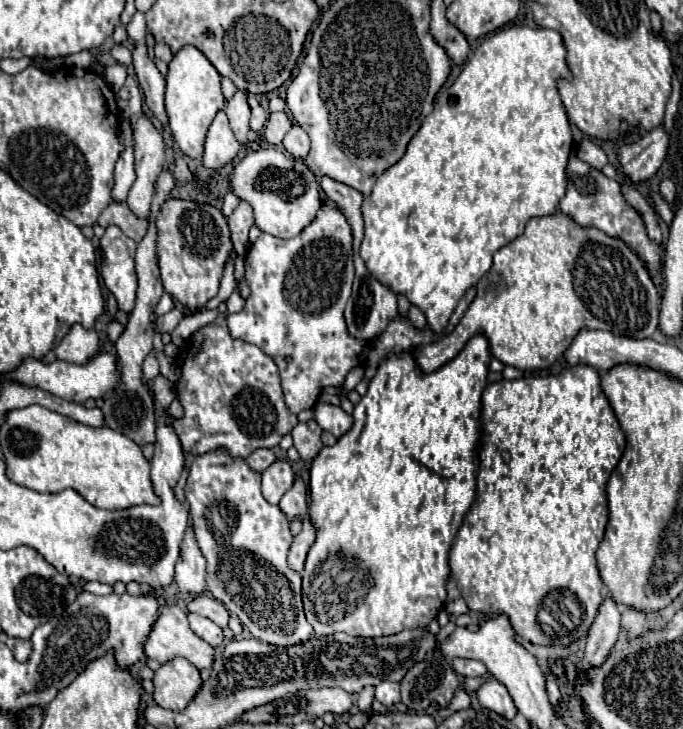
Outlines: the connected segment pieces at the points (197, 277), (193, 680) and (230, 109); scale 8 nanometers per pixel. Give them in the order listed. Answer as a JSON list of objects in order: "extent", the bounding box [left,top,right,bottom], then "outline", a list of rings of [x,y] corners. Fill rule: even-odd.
[{"extent":[158,200,232,310],"outline":[[[168,200],[158,216],[158,264],[164,290],[184,308],[196,310],[216,296],[220,276],[232,250],[230,230],[220,210],[208,204]]]},{"extent":[154,658,202,712],"outline":[[[182,658],[162,664],[154,676],[154,700],[158,706],[174,712],[186,710],[202,688],[200,672]]]},{"extent":[226,90,250,144],"outline":[[[236,90],[232,100],[226,102],[226,114],[230,120],[230,126],[238,140],[246,144],[246,134],[248,134],[248,122],[250,122],[250,106],[248,106],[248,92],[246,90]]]}]

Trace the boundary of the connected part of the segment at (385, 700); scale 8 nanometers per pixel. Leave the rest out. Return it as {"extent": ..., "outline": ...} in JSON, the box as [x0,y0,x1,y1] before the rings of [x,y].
{"extent":[376,682,400,708],"outline":[[[382,682],[376,686],[376,700],[386,708],[392,708],[400,702],[400,684],[398,682]]]}

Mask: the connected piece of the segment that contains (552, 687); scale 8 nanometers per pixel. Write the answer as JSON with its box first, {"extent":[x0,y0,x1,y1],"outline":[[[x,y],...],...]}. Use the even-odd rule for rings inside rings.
{"extent":[546,678,562,706],"outline":[[[550,678],[550,680],[546,682],[546,692],[548,692],[550,704],[552,704],[552,706],[558,706],[558,702],[560,702],[560,698],[562,698],[562,692],[560,692],[560,686],[558,686],[556,678]]]}

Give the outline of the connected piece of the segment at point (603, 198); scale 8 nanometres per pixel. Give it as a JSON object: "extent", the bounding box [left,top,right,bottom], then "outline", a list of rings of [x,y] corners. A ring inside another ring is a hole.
{"extent":[560,156,664,286],"outline":[[[570,156],[570,162],[568,162],[568,190],[566,190],[566,196],[560,200],[560,212],[570,216],[582,228],[598,228],[612,238],[620,238],[646,264],[654,284],[660,286],[664,282],[662,268],[660,268],[662,248],[660,244],[648,238],[640,212],[624,200],[622,188],[616,180],[604,176],[600,170],[592,168],[590,164],[586,164],[576,156]]]}

